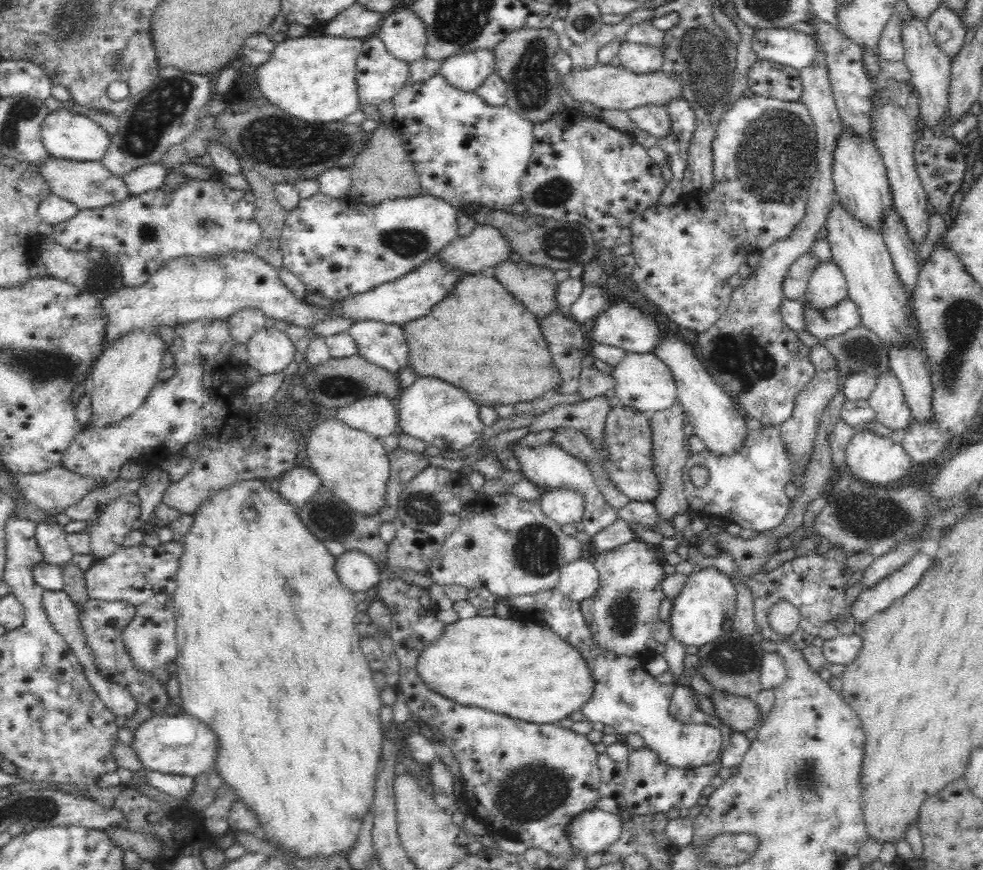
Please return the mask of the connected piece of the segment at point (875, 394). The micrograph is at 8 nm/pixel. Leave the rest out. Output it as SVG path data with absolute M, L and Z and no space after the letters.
M892 369L877 376L868 402L874 409L876 420L890 429L904 430L912 420L904 391Z

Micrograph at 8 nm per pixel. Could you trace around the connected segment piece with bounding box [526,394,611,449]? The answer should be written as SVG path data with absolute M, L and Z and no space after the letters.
M604 394L583 399L577 403L562 403L552 406L548 411L536 416L526 425L530 432L553 430L556 427L570 427L588 435L594 441L594 447L603 445L602 431L605 418L610 410L610 401Z

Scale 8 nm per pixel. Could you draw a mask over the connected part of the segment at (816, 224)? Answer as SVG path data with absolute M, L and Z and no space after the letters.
M819 46L817 60L812 66L806 66L799 70L802 82L802 96L799 98L808 109L815 126L815 139L817 142L816 167L817 173L810 182L809 197L805 208L802 222L794 229L794 232L785 239L777 240L760 252L758 266L753 268L749 278L743 279L741 288L733 290L730 304L726 312L716 320L716 324L706 332L698 333L698 354L704 360L707 371L710 372L716 383L726 391L732 398L742 406L746 414L752 419L758 419L764 425L779 425L790 418L795 396L803 389L810 377L817 371L814 365L807 359L809 348L796 337L794 330L788 328L782 322L779 308L784 299L782 297L782 277L786 269L799 256L809 251L812 243L817 240L818 231L822 228L829 204L836 198L835 186L832 180L832 152L834 152L842 122L835 105L834 94L831 90L830 78L827 73L826 55L824 48Z

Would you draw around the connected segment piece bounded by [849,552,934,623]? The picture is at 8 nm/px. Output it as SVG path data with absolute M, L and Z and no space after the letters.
M920 552L909 564L903 565L890 576L862 589L849 606L856 622L865 623L872 616L888 608L897 598L904 596L932 566L932 558Z

